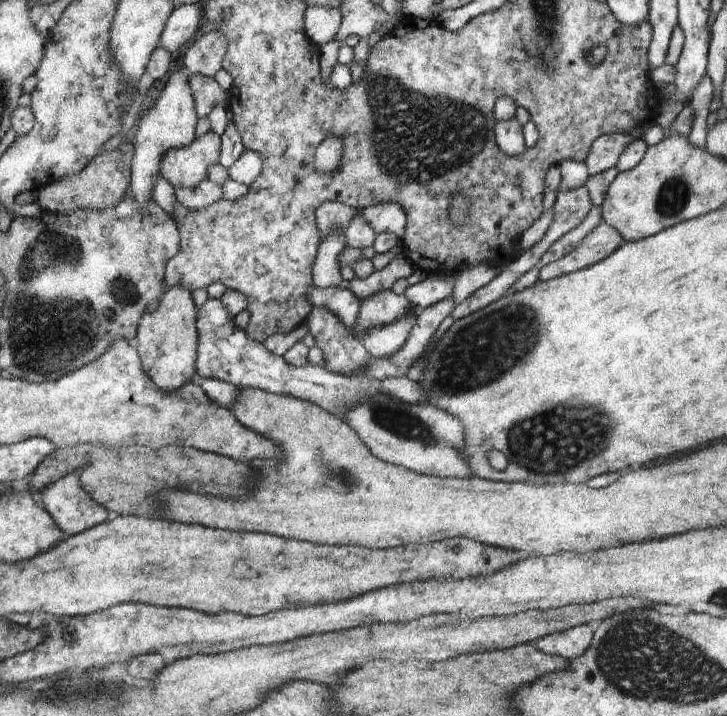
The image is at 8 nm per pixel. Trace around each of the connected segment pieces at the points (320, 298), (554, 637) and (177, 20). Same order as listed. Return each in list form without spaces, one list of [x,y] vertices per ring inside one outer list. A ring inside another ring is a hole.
[[[314,287],[308,294],[308,302],[312,307],[325,308],[332,312],[345,326],[358,326],[358,310],[361,300],[344,288],[317,288]]]
[[[579,625],[562,633],[547,635],[538,640],[537,650],[572,661],[588,651],[593,640],[592,629],[588,625]]]
[[[201,2],[182,4],[172,10],[165,30],[162,32],[159,46],[173,53],[193,40],[196,32],[204,24],[205,19],[202,16],[202,11]]]

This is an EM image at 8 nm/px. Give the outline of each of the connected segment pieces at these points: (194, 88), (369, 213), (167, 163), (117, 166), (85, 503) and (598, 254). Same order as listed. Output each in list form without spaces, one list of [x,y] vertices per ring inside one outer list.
[[[189,73],[188,86],[194,98],[194,106],[196,106],[196,116],[200,118],[207,118],[211,108],[215,104],[225,104],[226,96],[229,94],[224,90],[216,80],[202,74]]]
[[[376,204],[361,211],[362,218],[370,224],[374,234],[394,234],[402,237],[406,227],[406,212],[394,204]]]
[[[214,132],[202,134],[186,147],[162,156],[160,173],[172,188],[196,188],[206,180],[206,170],[220,160],[221,140]]]
[[[118,149],[98,155],[92,162],[86,164],[82,172],[74,176],[64,176],[58,182],[41,187],[38,190],[38,205],[42,211],[48,214],[58,214],[58,216],[70,216],[76,210],[84,210],[84,208],[96,208],[96,210],[114,208],[119,200],[122,200],[131,190],[130,180],[124,176],[124,172],[128,170],[124,168],[122,154],[124,151]]]
[[[83,470],[56,481],[37,496],[54,523],[68,536],[106,522],[108,511],[99,506],[80,486]]]
[[[602,221],[570,254],[546,264],[538,281],[550,281],[590,267],[610,257],[625,241],[612,226]]]

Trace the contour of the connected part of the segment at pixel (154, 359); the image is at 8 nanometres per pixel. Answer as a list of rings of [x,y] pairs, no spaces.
[[[178,284],[166,289],[156,310],[150,314],[144,314],[137,328],[133,343],[139,355],[142,370],[167,395],[172,395],[172,392],[197,378],[197,313],[198,308],[194,304],[192,293]]]

